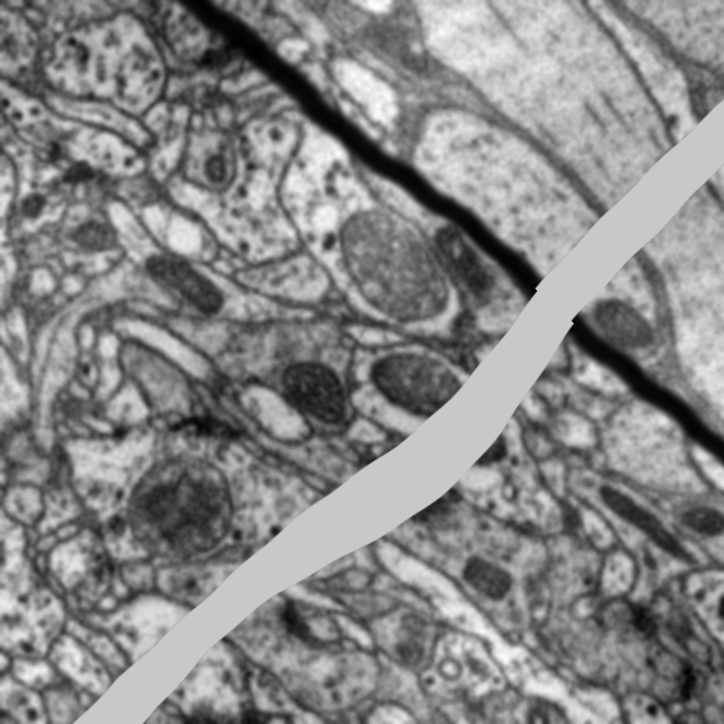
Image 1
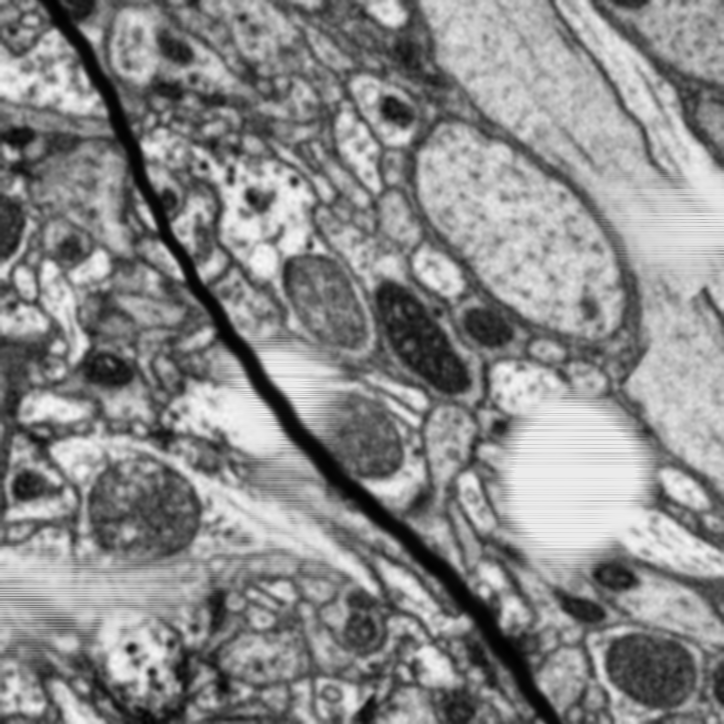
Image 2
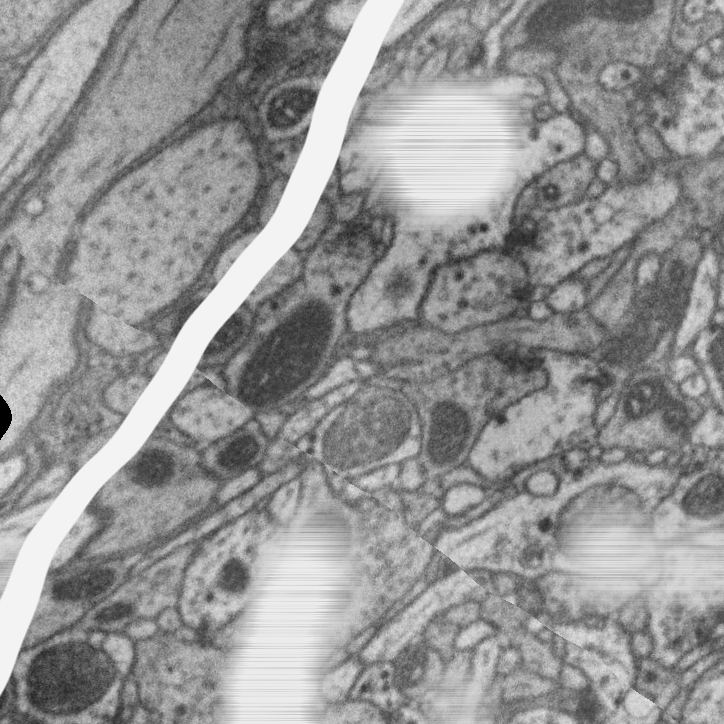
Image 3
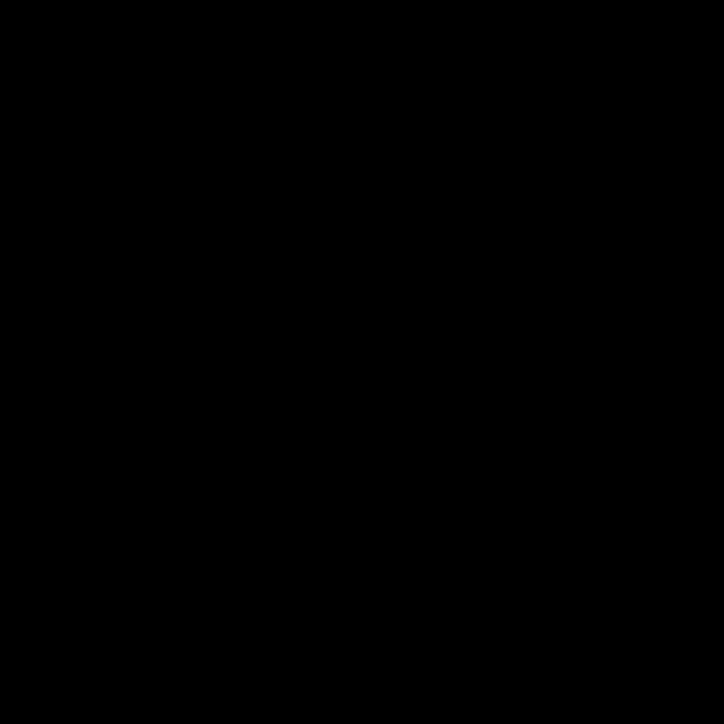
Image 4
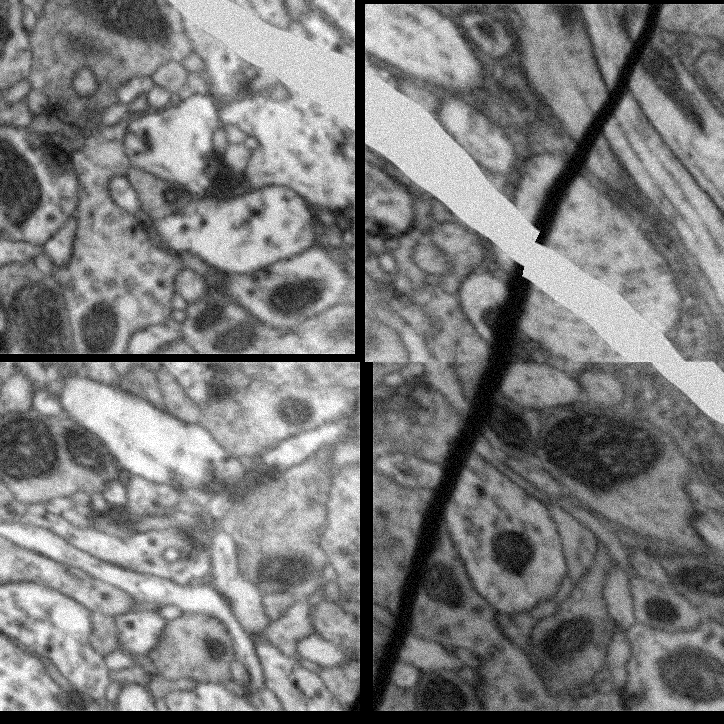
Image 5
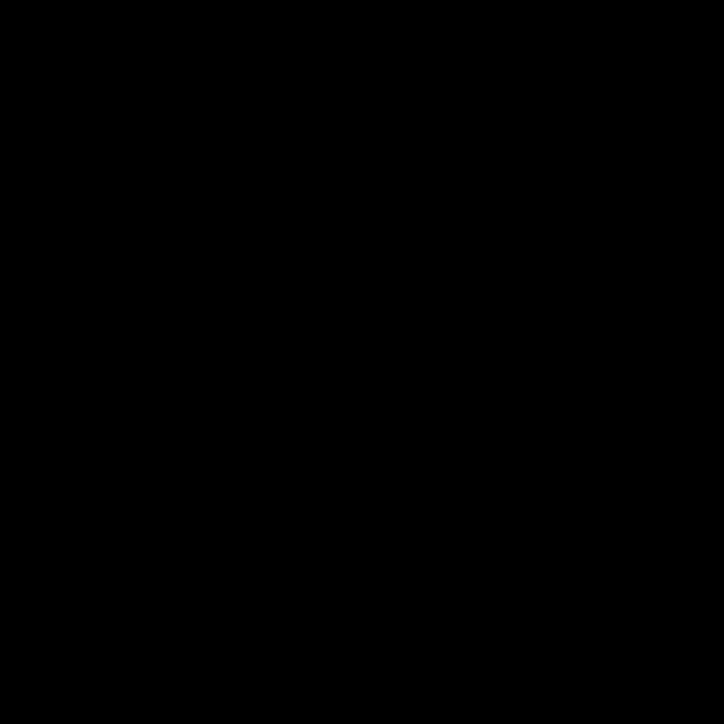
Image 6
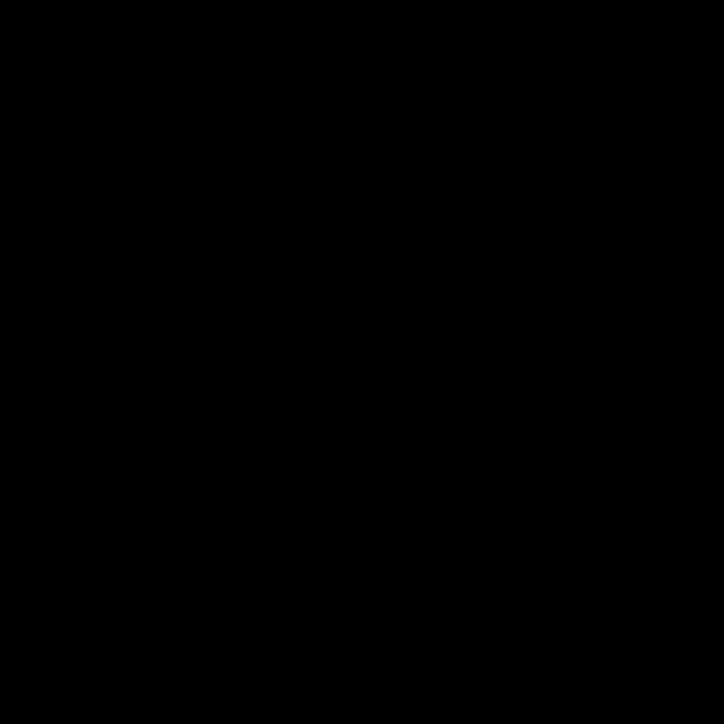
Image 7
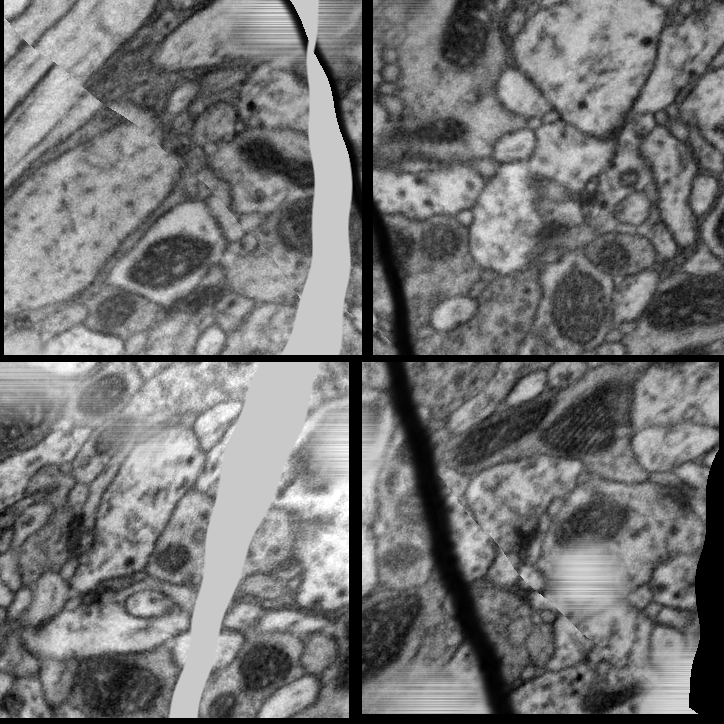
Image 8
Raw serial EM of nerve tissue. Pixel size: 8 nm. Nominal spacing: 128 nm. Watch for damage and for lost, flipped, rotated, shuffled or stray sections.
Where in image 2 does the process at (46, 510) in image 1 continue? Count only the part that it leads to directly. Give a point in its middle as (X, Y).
(32, 492)

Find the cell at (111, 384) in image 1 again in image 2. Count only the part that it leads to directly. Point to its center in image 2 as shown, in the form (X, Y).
(56, 298)

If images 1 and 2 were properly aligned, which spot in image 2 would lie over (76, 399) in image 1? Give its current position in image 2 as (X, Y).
(40, 394)

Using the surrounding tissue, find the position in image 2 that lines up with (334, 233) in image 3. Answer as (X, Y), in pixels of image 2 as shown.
(386, 233)

